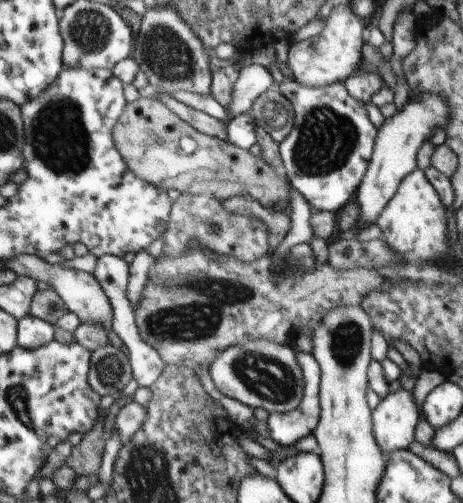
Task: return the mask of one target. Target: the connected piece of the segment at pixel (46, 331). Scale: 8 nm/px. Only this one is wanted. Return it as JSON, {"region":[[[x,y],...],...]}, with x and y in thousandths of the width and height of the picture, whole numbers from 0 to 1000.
{"region":[[[52,628],[37,638],[37,688],[52,694],[78,694],[119,678],[119,652],[110,642]]]}

